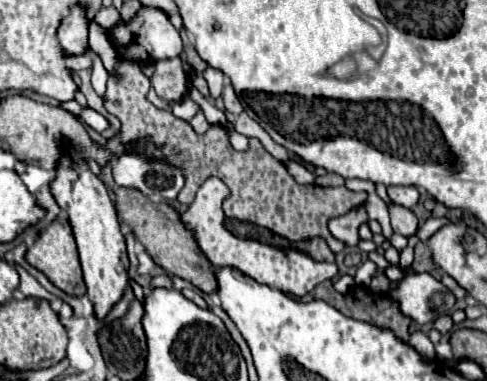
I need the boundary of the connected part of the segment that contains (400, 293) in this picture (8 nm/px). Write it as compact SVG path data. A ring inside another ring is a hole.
M407 274L397 288L387 292L389 298L399 302L399 310L417 324L431 324L435 318L449 314L455 296L431 274Z

